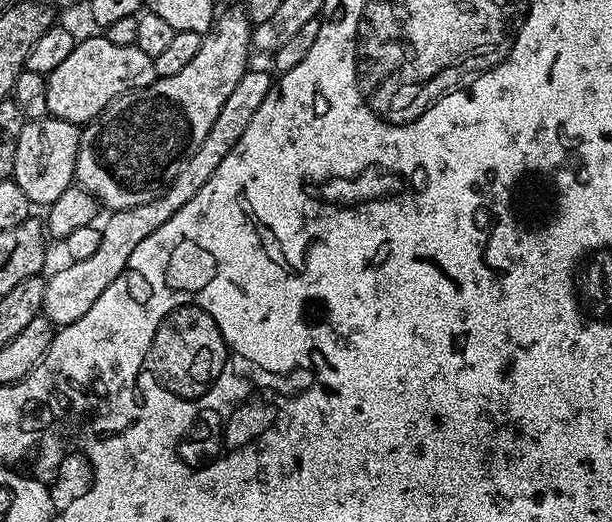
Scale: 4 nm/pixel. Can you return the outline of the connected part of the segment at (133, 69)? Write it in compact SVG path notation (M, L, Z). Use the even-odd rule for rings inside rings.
M104 34L79 39L72 54L46 77L48 113L55 120L85 126L97 118L111 102L124 92L147 88L156 79L154 58L144 54L135 44L116 46Z

